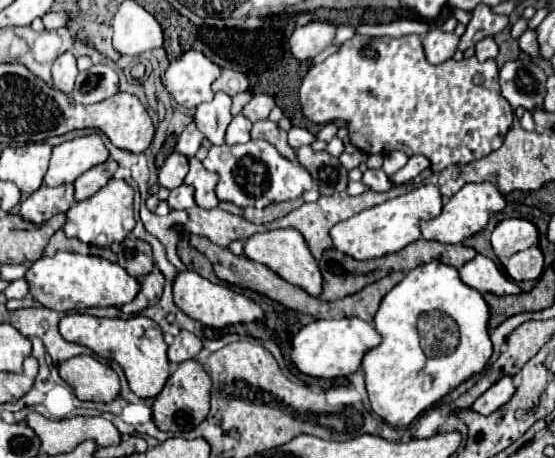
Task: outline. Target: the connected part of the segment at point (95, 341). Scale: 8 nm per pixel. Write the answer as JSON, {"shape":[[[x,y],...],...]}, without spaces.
{"shape":[[[69,314],[61,318],[59,330],[67,342],[87,346],[101,358],[119,362],[131,390],[139,398],[155,398],[163,390],[171,374],[163,332],[159,324],[155,324],[145,316],[131,316],[129,320],[121,320],[121,318],[95,318],[89,314]]]}

